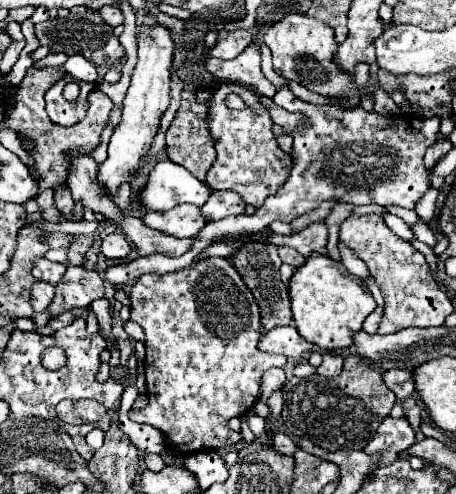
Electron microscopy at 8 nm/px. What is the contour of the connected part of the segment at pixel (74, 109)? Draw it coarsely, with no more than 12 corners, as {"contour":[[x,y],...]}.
{"contour":[[58,79],[46,91],[46,113],[56,125],[84,119],[88,93],[96,83],[76,81],[80,95],[66,101],[62,87],[74,81]]}

